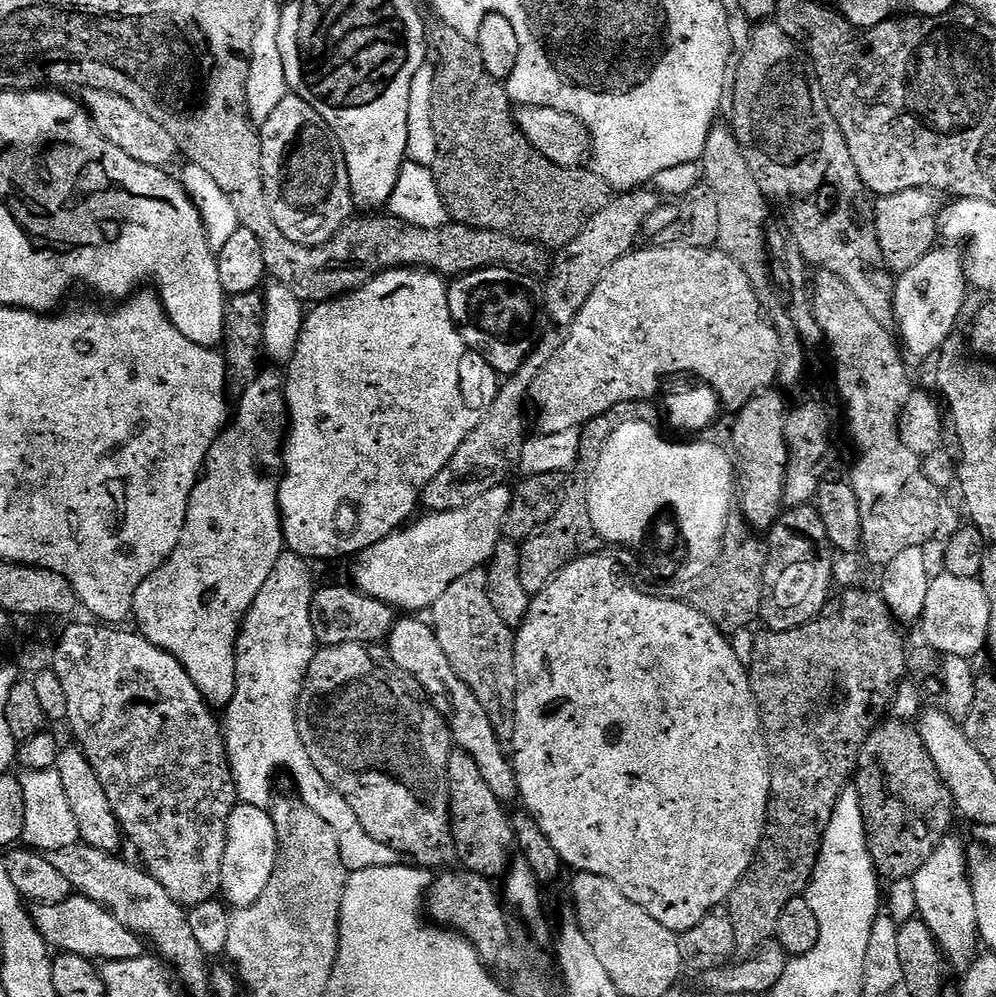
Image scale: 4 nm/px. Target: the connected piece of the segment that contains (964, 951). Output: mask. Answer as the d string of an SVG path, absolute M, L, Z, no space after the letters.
M949 834L942 842L938 842L938 850L930 854L926 866L918 870L918 874L912 877L914 893L917 898L917 913L919 919L930 926L934 938L940 944L945 961L952 964L964 974L978 955L978 910L974 910L974 890L972 889L972 877L968 867L968 848L966 844Z

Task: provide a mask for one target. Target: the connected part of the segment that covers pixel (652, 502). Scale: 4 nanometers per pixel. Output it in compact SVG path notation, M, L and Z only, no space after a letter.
M626 421L624 424L618 424L613 427L612 433L599 449L600 457L596 460L596 469L592 472L592 477L586 481L588 490L588 502L590 521L592 521L594 530L599 534L604 542L609 545L617 544L623 546L628 540L632 540L632 536L640 536L640 528L644 528L644 524L648 524L648 516L652 516L652 512L656 512L656 508L660 508L660 504L676 504L676 512L680 512L680 520L684 520L684 532L688 532L688 544L692 544L693 555L696 560L700 560L706 566L712 564L720 558L724 549L724 535L726 534L726 525L724 525L724 512L728 512L728 480L734 475L734 460L727 451L723 452L715 443L712 444L671 444L668 440L663 440L659 436L660 433L655 427L647 425L646 422Z

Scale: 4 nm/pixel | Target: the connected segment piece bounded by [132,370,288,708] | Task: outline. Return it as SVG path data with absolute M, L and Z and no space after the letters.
M264 370L253 384L241 391L244 393L240 396L240 405L237 408L235 405L234 419L209 450L201 478L190 494L178 546L168 561L154 570L134 594L132 616L139 635L178 658L204 699L214 708L225 708L233 700L237 688L236 649L240 625L252 609L254 598L258 598L258 590L266 586L270 570L274 570L278 558L286 551L284 524L280 521L280 482L284 466L282 437L288 415L285 383L281 373L279 376Z

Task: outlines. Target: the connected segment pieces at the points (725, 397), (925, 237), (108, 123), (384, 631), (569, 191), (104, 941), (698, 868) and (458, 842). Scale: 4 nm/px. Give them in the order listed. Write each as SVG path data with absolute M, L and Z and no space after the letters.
M672 244L664 247L648 246L648 248L640 246L627 252L625 256L618 258L618 262L614 262L614 266L610 266L610 270L606 270L606 274L600 279L598 286L594 286L590 298L586 298L586 306L582 306L582 310L578 310L578 318L574 318L574 322L566 331L568 337L562 350L558 350L554 354L554 358L550 358L550 362L546 362L546 366L538 374L538 378L534 378L530 404L531 407L536 407L535 431L537 433L558 434L561 430L580 428L588 420L608 412L618 403L631 400L651 401L660 376L672 376L675 372L693 372L694 375L701 376L700 380L712 388L719 403L725 409L728 407L729 413L732 414L741 412L746 406L746 402L753 400L760 392L769 391L777 383L776 371L778 370L778 350L780 349L778 334L768 323L750 278L746 278L746 274L740 268L730 266L727 254L716 246L710 248L691 248L684 244Z
M907 188L898 194L881 196L874 204L876 237L884 260L893 273L910 270L918 261L937 247L939 204L937 193L926 188Z
M85 88L82 92L82 103L88 109L96 131L102 133L110 142L114 142L114 146L126 150L126 154L130 154L134 162L146 162L146 166L167 169L172 166L168 164L174 163L176 156L181 155L178 142L174 142L174 137L167 132L166 126L154 122L150 114L142 114L142 110L134 106L134 102L126 102L126 98L113 92Z
M332 584L329 588L317 587L310 602L310 626L314 626L317 645L329 648L343 644L379 644L387 641L398 619L397 609L391 604L360 592L355 586L343 588Z
M440 22L430 32L430 48L440 55L435 61L436 84L435 121L439 133L440 158L437 169L432 173L436 179L438 190L448 207L448 215L457 224L469 224L475 228L509 232L512 236L520 236L523 240L532 240L549 250L565 248L567 244L610 202L614 189L608 185L591 167L581 166L567 168L550 162L522 134L516 125L514 104L508 97L505 85L495 80L486 70L482 62L482 54L478 50L475 39L468 36L467 31L451 28Z
M73 894L57 904L38 904L31 909L31 914L44 941L60 952L73 952L93 962L137 960L145 955L145 941L137 932L122 926L114 913L85 896Z
M605 554L581 555L569 561L559 573L545 586L538 595L532 597L532 604L528 607L528 613L524 623L515 633L516 638L516 674L517 674L517 698L516 698L516 729L510 748L512 769L516 772L516 781L520 791L519 799L524 800L523 807L535 818L543 834L550 840L552 846L561 856L563 863L576 872L589 872L598 874L602 878L610 878L630 902L642 906L654 922L662 922L666 930L677 934L690 930L690 926L698 926L702 918L711 912L713 908L719 908L728 899L728 895L738 886L738 882L748 873L749 866L756 858L756 852L760 849L760 843L764 837L764 825L768 823L768 799L770 798L770 764L768 762L768 741L764 739L764 730L760 726L760 712L756 709L756 699L750 686L750 678L745 661L740 661L738 653L732 649L732 644L727 635L720 631L706 614L702 614L699 607L691 608L680 600L655 600L644 592L628 585L628 576L624 568L612 556Z
M453 747L448 763L448 785L456 860L464 863L461 865L474 874L489 878L503 877L514 856L512 821L509 813L504 813L505 805L494 794L494 790L490 790L482 773L478 771L474 758L470 758L466 750Z

